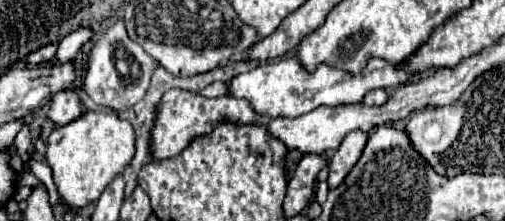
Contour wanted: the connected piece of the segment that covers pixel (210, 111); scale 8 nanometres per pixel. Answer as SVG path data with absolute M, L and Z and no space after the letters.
M170 89L162 95L158 109L156 109L156 119L154 119L154 125L150 131L150 147L148 147L150 159L162 161L162 159L182 153L188 147L190 139L210 133L222 121L254 123L258 119L260 119L260 115L250 107L250 103L246 103L246 99L236 99L236 97L228 97L228 95L208 99L208 97L202 97L192 91Z

